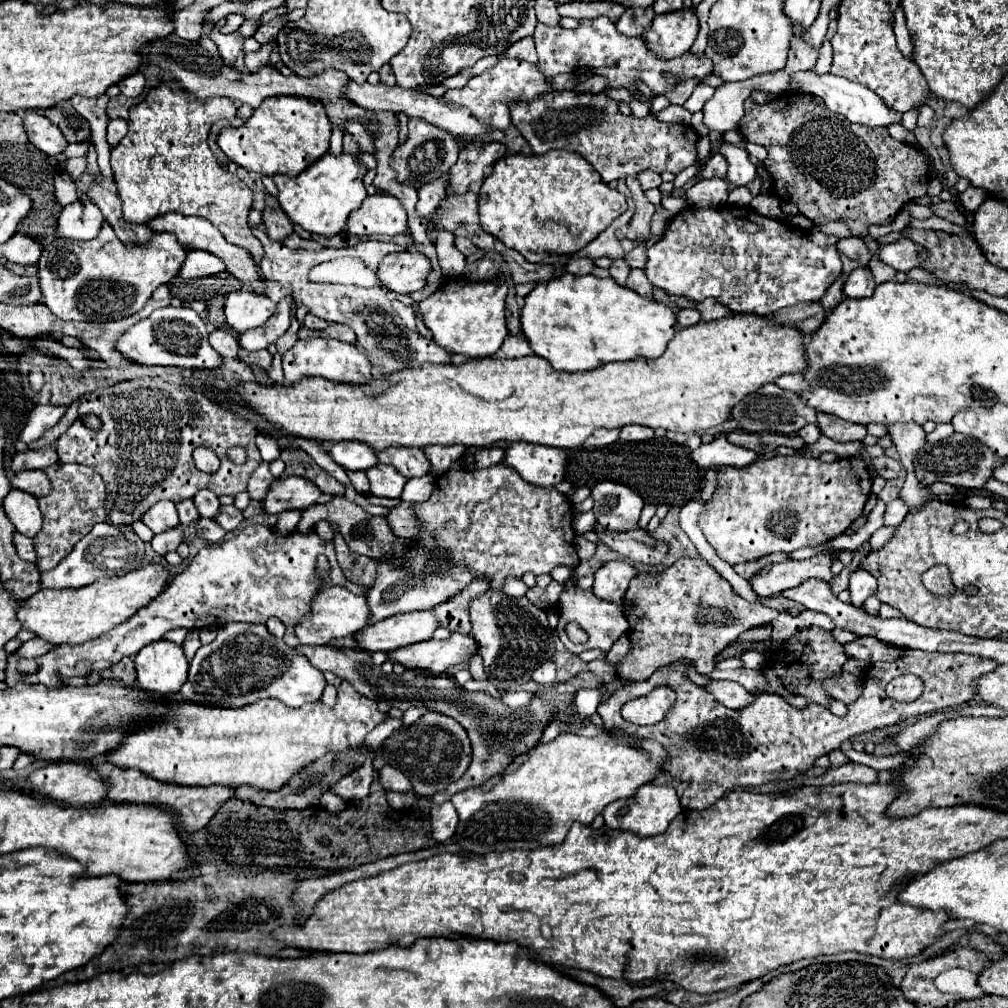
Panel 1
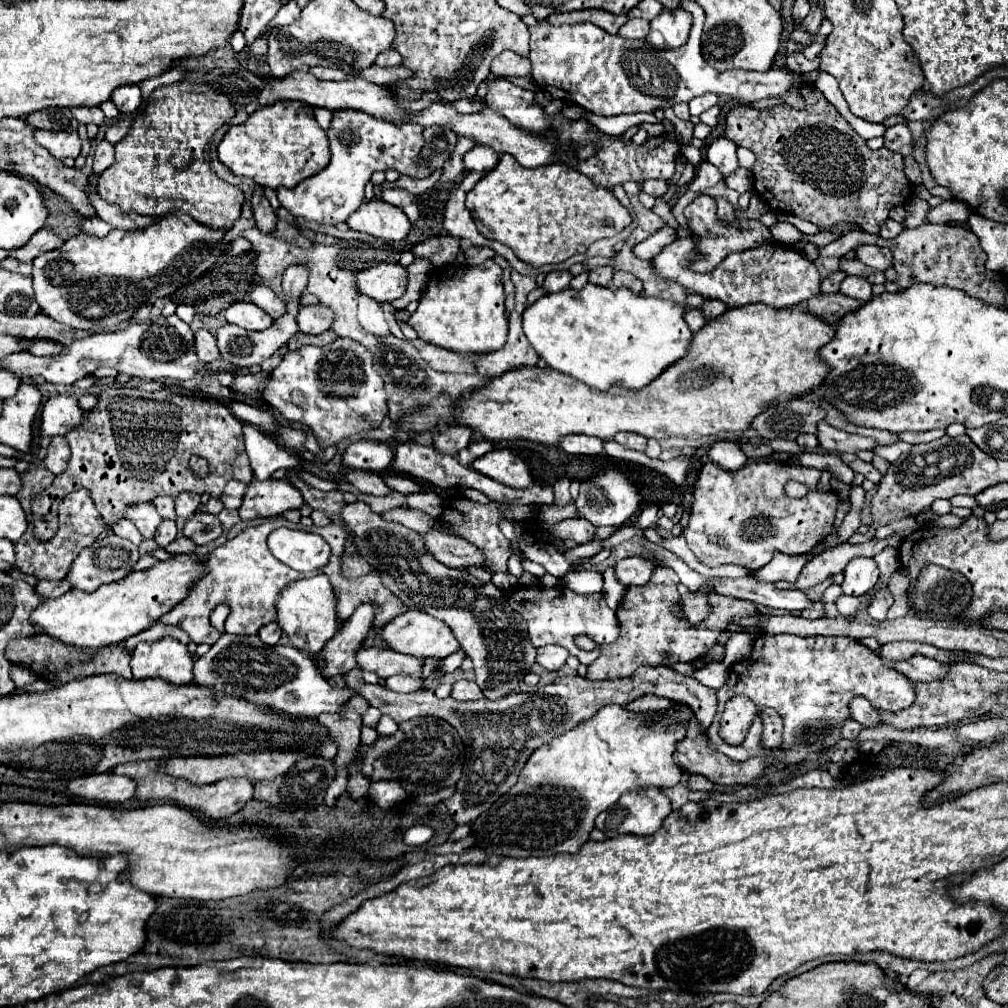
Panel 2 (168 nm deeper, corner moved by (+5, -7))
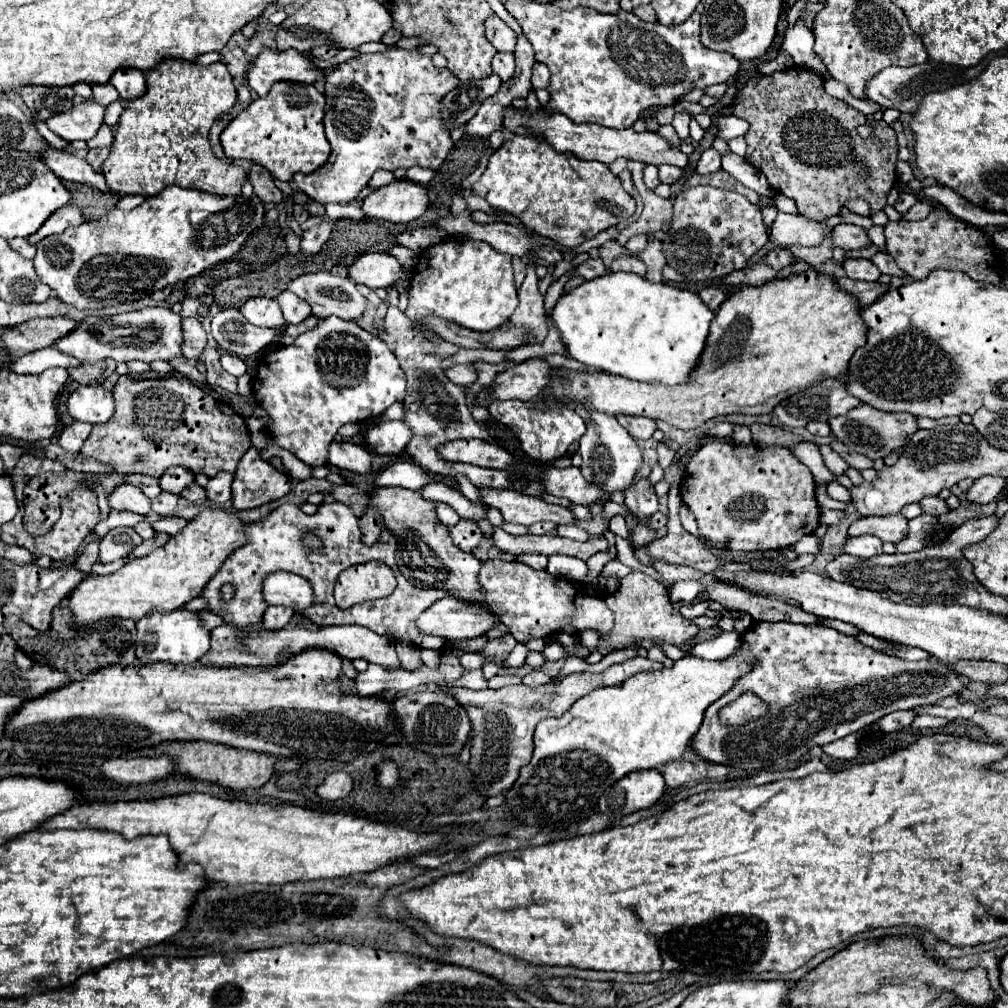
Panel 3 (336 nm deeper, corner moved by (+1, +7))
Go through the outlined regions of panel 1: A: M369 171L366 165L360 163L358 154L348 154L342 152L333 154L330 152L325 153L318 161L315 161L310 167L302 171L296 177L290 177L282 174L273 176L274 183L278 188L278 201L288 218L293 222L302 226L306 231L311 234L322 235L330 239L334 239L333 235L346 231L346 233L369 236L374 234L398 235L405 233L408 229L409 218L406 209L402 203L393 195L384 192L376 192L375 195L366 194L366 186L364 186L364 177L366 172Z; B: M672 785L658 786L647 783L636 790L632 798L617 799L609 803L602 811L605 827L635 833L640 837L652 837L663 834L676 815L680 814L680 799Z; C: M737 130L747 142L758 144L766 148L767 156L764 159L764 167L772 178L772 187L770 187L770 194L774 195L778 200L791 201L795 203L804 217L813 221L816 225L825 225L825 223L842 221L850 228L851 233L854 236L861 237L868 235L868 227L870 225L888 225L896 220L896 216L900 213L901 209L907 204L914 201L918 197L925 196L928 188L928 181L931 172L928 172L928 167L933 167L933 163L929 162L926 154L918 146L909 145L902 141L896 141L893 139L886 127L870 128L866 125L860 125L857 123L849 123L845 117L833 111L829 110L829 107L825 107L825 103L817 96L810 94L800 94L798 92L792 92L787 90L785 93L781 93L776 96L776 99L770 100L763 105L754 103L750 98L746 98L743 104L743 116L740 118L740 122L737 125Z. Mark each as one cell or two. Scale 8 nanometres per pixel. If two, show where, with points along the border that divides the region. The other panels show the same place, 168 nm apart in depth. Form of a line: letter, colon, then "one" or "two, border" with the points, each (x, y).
A: two, border (367, 195), (359, 206), (348, 215), (346, 230)
B: one
C: one

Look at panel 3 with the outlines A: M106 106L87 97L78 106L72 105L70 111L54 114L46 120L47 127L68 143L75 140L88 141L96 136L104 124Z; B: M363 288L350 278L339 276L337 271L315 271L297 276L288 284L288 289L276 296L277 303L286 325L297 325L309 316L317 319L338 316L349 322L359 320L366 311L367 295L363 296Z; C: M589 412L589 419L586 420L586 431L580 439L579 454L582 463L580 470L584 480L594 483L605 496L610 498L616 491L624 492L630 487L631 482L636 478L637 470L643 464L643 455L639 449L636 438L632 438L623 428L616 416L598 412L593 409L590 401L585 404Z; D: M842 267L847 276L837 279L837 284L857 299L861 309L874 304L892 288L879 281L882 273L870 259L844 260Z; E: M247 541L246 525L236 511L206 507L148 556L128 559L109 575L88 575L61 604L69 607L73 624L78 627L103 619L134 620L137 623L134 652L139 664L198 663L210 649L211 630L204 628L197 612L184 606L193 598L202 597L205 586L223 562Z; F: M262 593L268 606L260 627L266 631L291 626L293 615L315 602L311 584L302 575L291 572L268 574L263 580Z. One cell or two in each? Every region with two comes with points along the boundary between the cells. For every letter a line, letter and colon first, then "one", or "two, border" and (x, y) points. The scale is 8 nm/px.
A: one
B: two, border (287, 291), (296, 294), (302, 299), (310, 307), (312, 314)
C: one
D: two, border (847, 276), (851, 279), (878, 281)
E: two, border (183, 608), (180, 607), (168, 612), (150, 611), (135, 622)
F: two, border (268, 605), (280, 604), (291, 607), (296, 612)

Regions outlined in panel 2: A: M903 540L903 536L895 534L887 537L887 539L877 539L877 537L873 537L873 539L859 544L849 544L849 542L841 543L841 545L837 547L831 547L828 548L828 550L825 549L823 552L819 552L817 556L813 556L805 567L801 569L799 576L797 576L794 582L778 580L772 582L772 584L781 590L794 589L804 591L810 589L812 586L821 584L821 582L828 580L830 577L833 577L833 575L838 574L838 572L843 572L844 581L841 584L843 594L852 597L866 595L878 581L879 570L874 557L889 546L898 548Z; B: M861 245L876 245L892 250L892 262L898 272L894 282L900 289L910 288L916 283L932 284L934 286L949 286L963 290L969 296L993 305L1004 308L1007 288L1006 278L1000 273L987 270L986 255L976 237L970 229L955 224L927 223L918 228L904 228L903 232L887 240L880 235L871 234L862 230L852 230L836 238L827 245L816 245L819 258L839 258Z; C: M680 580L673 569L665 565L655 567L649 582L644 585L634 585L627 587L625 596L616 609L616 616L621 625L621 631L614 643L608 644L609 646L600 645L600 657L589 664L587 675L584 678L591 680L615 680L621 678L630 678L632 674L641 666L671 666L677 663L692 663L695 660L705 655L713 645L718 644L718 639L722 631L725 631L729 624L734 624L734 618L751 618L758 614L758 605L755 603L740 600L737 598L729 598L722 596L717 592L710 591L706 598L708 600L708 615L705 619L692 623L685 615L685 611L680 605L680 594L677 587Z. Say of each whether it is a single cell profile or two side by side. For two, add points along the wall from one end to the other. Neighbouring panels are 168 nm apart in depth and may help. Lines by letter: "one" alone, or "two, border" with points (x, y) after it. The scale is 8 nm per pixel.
A: two, border (873, 558), (864, 556), (854, 557), (844, 567), (843, 571)
B: one
C: one

